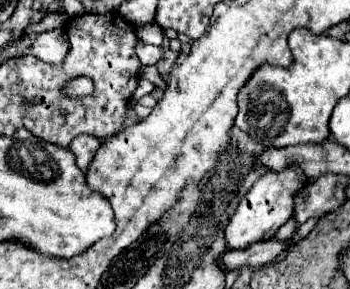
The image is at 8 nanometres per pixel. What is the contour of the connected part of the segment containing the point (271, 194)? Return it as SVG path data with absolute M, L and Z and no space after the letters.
M290 165L284 171L266 171L252 189L240 199L236 213L230 217L226 227L226 243L230 249L242 249L256 241L264 241L276 235L276 231L294 215L294 195L306 183L306 175L298 165Z

